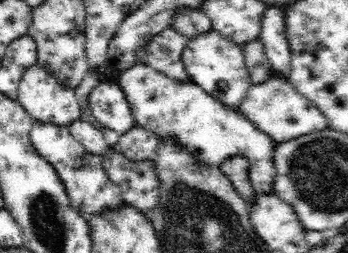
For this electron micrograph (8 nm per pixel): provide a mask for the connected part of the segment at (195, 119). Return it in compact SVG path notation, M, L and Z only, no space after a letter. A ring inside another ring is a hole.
M143 62L121 71L116 82L125 91L137 125L154 132L160 139L175 139L207 165L220 166L229 157L243 156L249 159L249 179L256 193L274 193L277 169L273 156L277 143L247 119L240 109L223 104L195 82L169 78Z

